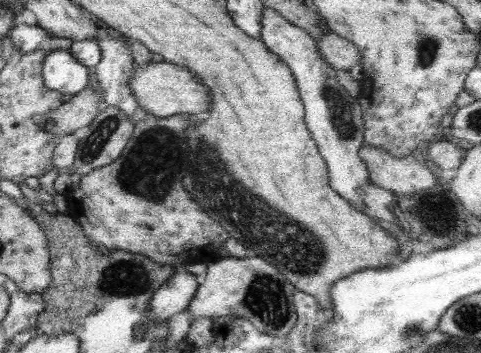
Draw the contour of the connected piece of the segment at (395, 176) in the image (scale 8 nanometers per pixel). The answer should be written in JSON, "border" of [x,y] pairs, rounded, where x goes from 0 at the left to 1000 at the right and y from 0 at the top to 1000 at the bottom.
{"border":[[[761,408],[744,439],[759,453],[769,516],[830,555],[859,555],[886,533],[898,538],[906,521],[904,493],[869,465],[867,436],[827,448],[794,419]]]}

